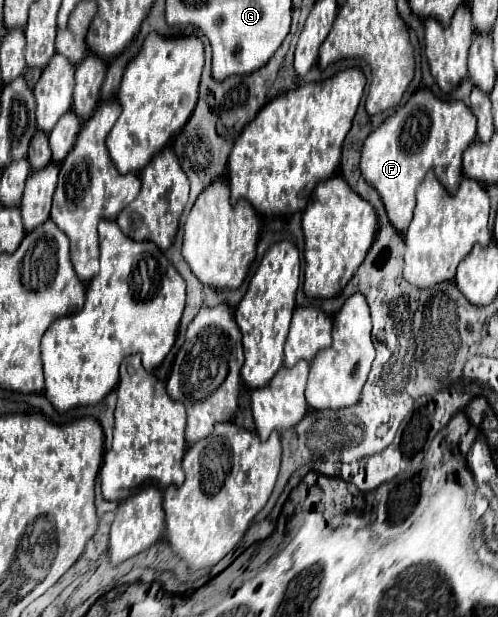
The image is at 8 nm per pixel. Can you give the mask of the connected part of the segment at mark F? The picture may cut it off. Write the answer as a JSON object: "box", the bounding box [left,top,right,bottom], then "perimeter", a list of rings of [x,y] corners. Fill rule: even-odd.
{"box":[361,89,475,233],"perimeter":[[[429,89],[415,91],[411,99],[403,107],[397,109],[395,115],[387,117],[381,123],[381,127],[369,133],[369,137],[363,143],[363,151],[361,151],[361,173],[365,181],[371,183],[381,193],[387,215],[399,233],[403,233],[407,225],[411,223],[413,209],[415,209],[415,191],[419,183],[423,181],[425,173],[429,169],[435,169],[435,173],[439,175],[439,181],[445,187],[455,189],[461,181],[461,155],[465,147],[473,141],[475,141],[475,117],[471,109],[467,109],[461,101],[437,99]]]}

